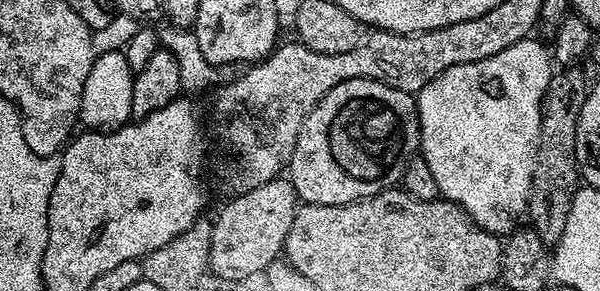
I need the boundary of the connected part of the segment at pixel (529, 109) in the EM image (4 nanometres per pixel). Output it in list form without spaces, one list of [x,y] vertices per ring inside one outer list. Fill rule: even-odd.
[[[535,37],[523,38],[518,44],[510,44],[498,56],[490,56],[486,60],[478,60],[474,64],[454,64],[454,68],[446,68],[442,76],[434,76],[426,88],[422,88],[419,94],[415,95],[416,111],[418,112],[418,124],[420,125],[420,148],[419,153],[426,160],[430,167],[430,173],[434,181],[438,183],[440,198],[461,206],[475,222],[486,232],[497,236],[507,236],[517,229],[516,222],[528,209],[528,197],[530,196],[531,176],[534,174],[535,157],[538,156],[539,132],[540,132],[540,102],[543,100],[547,85],[554,73],[554,62],[550,57],[550,50],[547,45],[535,42]]]

